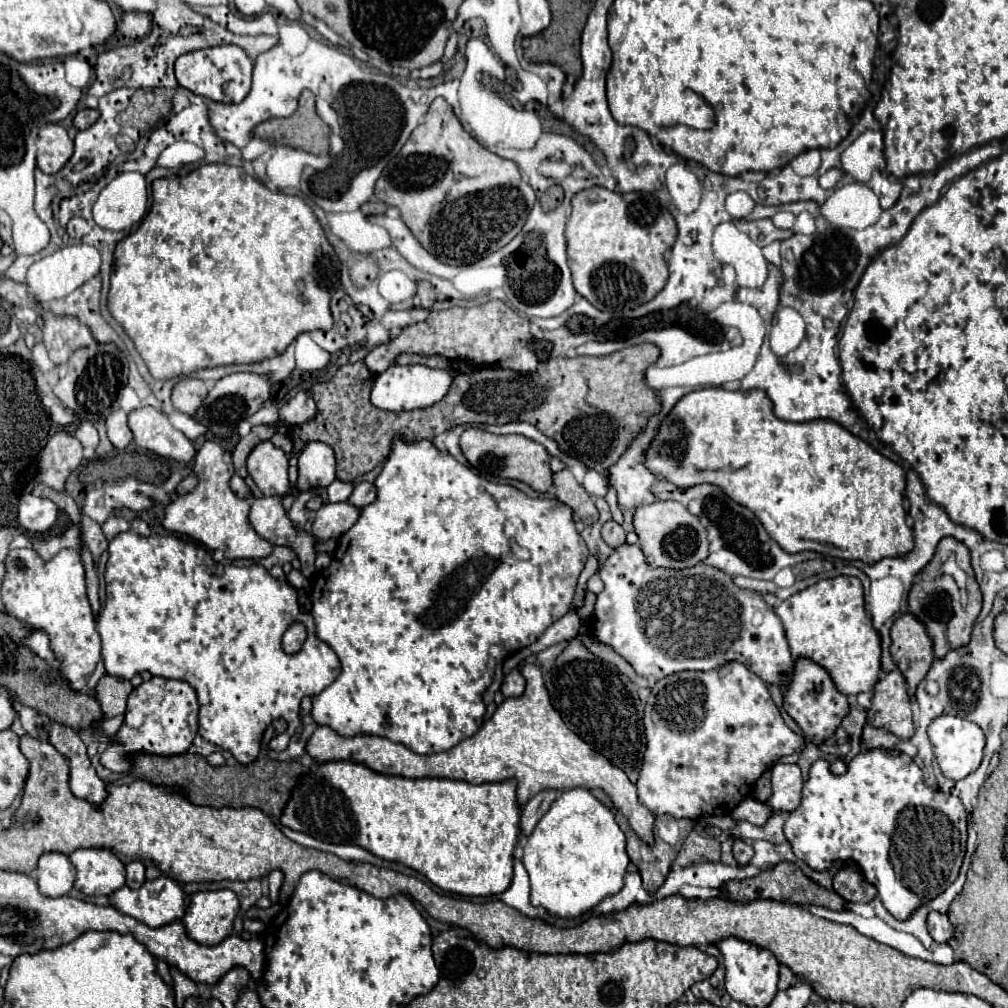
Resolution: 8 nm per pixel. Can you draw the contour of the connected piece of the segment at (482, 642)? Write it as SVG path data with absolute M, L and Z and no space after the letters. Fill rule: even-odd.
M395 436L387 462L373 484L377 488L375 502L365 506L359 514L357 524L339 538L337 550L333 554L333 562L329 564L329 568L317 574L317 580L313 582L311 588L311 602L313 602L311 614L317 624L317 638L327 642L337 652L343 668L331 686L327 686L323 692L313 696L311 716L317 724L331 726L341 736L373 734L373 736L389 738L393 742L401 742L417 754L445 752L451 750L461 740L473 736L481 728L483 714L485 714L483 692L491 686L495 666L499 664L499 660L503 660L513 650L533 644L545 632L545 628L549 628L553 622L557 622L561 616L569 612L571 600L575 596L577 578L589 558L589 550L585 546L585 540L581 540L581 534L575 530L575 522L571 518L569 506L561 504L559 508L553 500L529 498L521 490L509 484L489 482L468 464L457 462L453 456L449 456L449 452L435 448L431 440L403 442L399 436ZM511 536L515 536L521 546L529 548L531 552L529 560L515 558L515 554L509 548Z

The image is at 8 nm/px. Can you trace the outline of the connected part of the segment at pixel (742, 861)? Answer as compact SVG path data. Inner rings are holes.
M737 840L735 842L735 846L733 846L733 856L735 856L735 860L737 860L737 866L745 866L745 864L749 864L749 860L751 860L751 846L749 844L745 844L743 840Z

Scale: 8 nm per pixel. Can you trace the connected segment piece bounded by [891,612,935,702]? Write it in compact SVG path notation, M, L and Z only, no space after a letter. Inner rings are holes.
M905 612L903 616L899 616L899 618L893 622L893 626L891 626L891 656L893 656L893 662L897 664L897 668L899 668L899 664L901 664L901 674L905 676L905 680L907 680L907 684L909 684L911 702L915 702L915 692L913 692L913 690L917 688L917 684L919 684L919 682L925 678L925 674L929 672L935 656L933 656L933 644L931 644L931 640L929 640L923 624L921 624L919 620L915 620L909 612Z

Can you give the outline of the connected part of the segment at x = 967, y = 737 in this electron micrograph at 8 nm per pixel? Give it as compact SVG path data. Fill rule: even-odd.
M939 716L933 720L933 724L929 724L927 734L933 746L935 760L945 778L961 780L979 768L983 758L983 748L985 748L985 736L977 724L959 716Z

